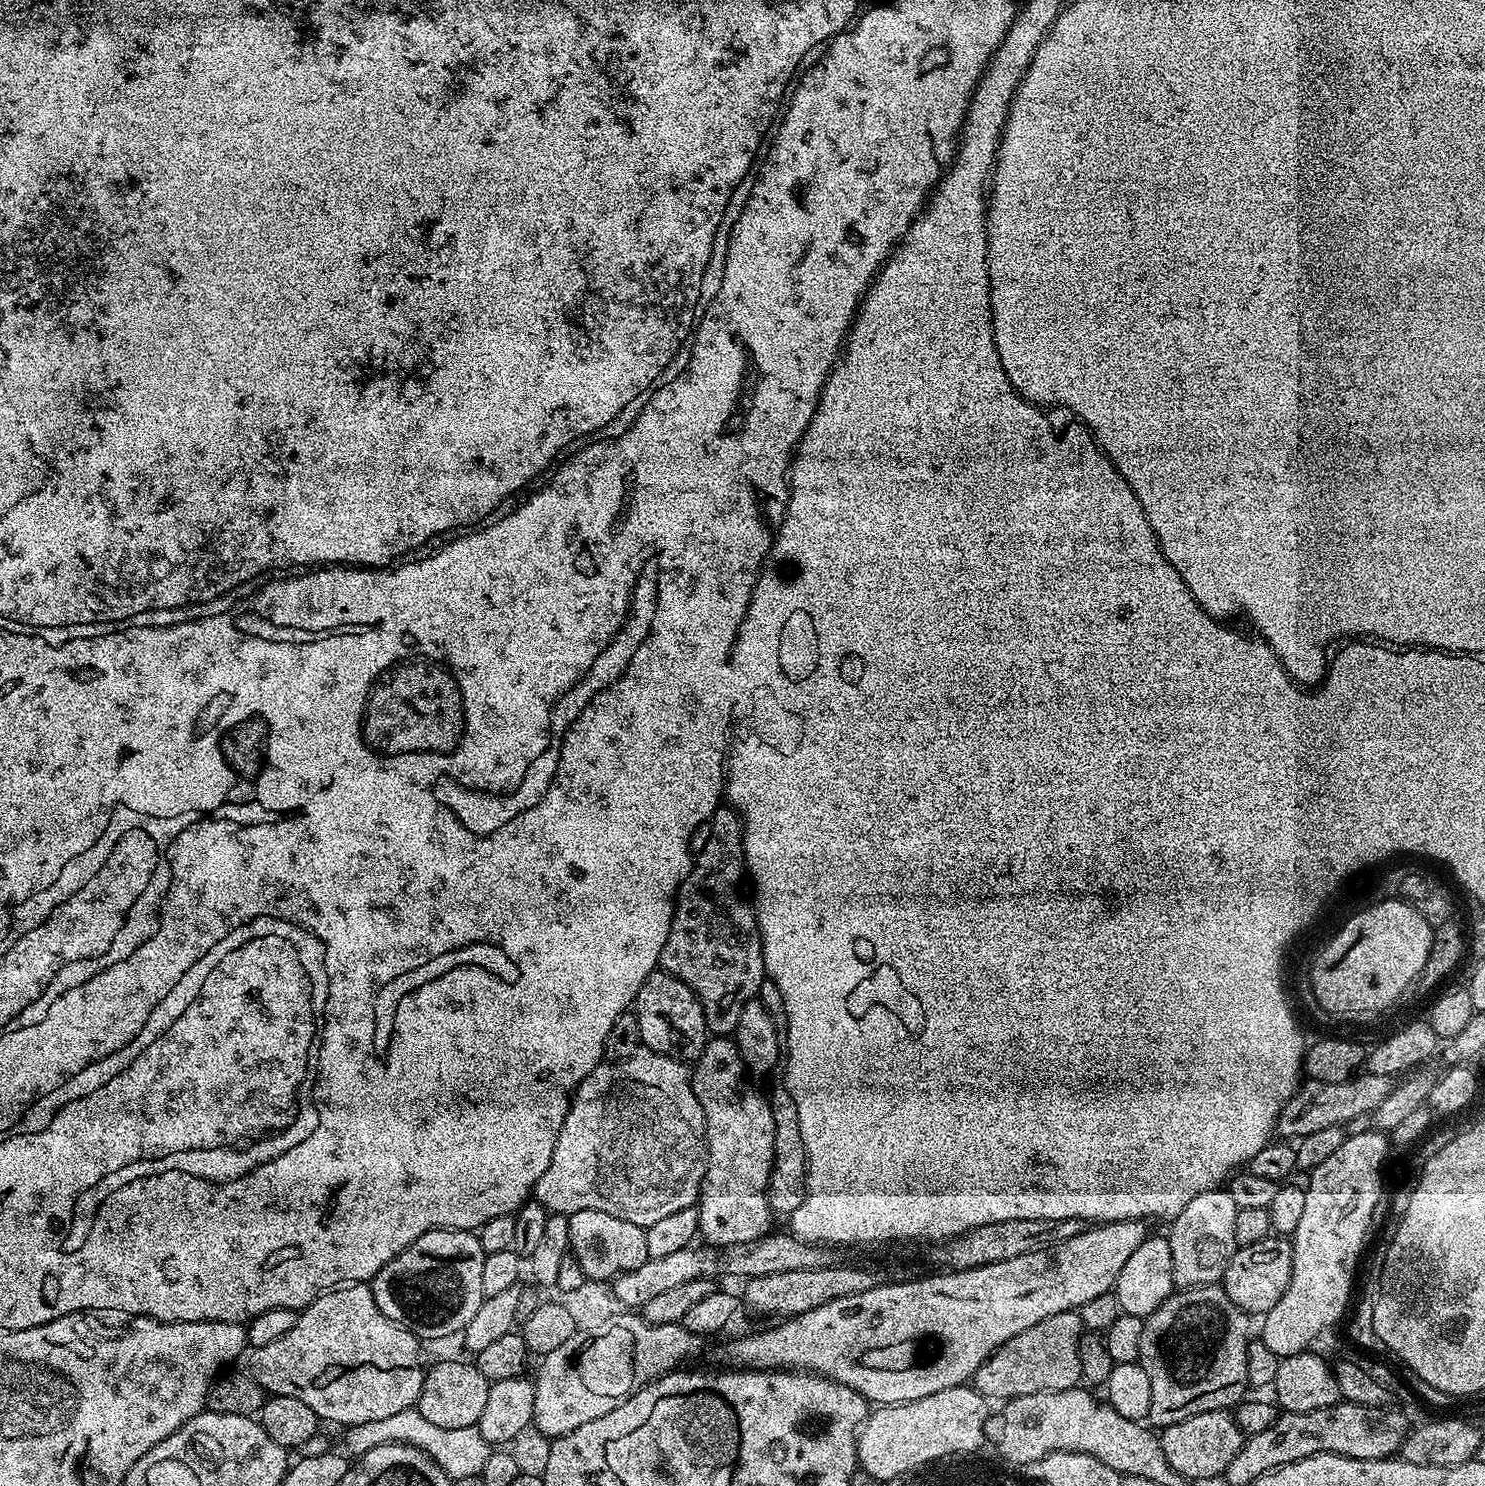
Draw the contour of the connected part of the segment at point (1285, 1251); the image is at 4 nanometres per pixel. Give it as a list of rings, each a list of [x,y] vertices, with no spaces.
[[[1269,1234],[1262,1238],[1262,1242],[1237,1247],[1224,1271],[1222,1287],[1230,1302],[1234,1302],[1234,1306],[1238,1306],[1243,1312],[1263,1314],[1276,1305],[1282,1294],[1286,1294],[1286,1286],[1290,1286],[1290,1274],[1293,1270],[1291,1239]]]

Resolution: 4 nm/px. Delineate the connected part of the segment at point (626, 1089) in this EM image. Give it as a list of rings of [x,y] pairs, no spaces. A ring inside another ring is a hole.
[[[637,1050],[621,1060],[602,1062],[594,1070],[590,1070],[586,1078],[582,1078],[582,1082],[572,1094],[568,1113],[558,1134],[558,1142],[554,1142],[554,1158],[550,1158],[550,1166],[546,1166],[546,1174],[538,1178],[534,1196],[549,1213],[571,1214],[578,1210],[602,1210],[606,1214],[614,1214],[614,1218],[626,1218],[626,1222],[634,1222],[639,1228],[646,1229],[661,1218],[666,1218],[666,1214],[674,1214],[674,1210],[691,1208],[699,1201],[700,1183],[704,1180],[707,1165],[708,1147],[704,1141],[704,1115],[702,1106],[692,1089],[689,1065],[683,1060],[675,1060],[657,1052]]]

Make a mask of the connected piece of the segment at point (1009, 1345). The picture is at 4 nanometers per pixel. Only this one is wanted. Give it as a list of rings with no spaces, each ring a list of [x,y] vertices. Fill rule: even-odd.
[[[1079,1311],[1050,1314],[1038,1326],[1014,1334],[1003,1346],[996,1349],[972,1375],[970,1384],[989,1402],[1007,1402],[1039,1392],[1057,1392],[1077,1387],[1081,1383],[1078,1366],[1078,1342],[1085,1331]]]

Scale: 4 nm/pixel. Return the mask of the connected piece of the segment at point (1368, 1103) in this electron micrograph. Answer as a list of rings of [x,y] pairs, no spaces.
[[[1367,1070],[1351,1076],[1346,1082],[1318,1082],[1305,1079],[1296,1089],[1296,1093],[1284,1103],[1280,1117],[1276,1120],[1276,1132],[1284,1138],[1299,1138],[1306,1134],[1315,1134],[1318,1130],[1348,1126],[1351,1120],[1371,1117],[1372,1111],[1390,1094],[1393,1077],[1374,1074]]]

